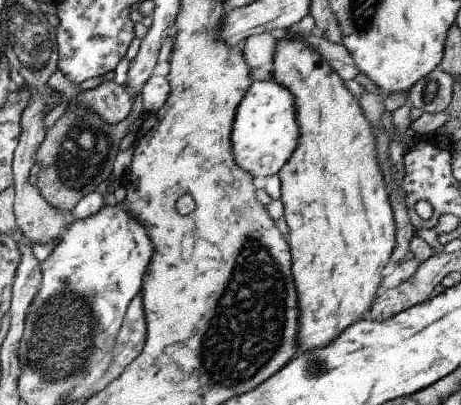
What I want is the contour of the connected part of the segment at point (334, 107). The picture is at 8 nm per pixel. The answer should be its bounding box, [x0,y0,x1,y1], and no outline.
[270,32,395,360]

